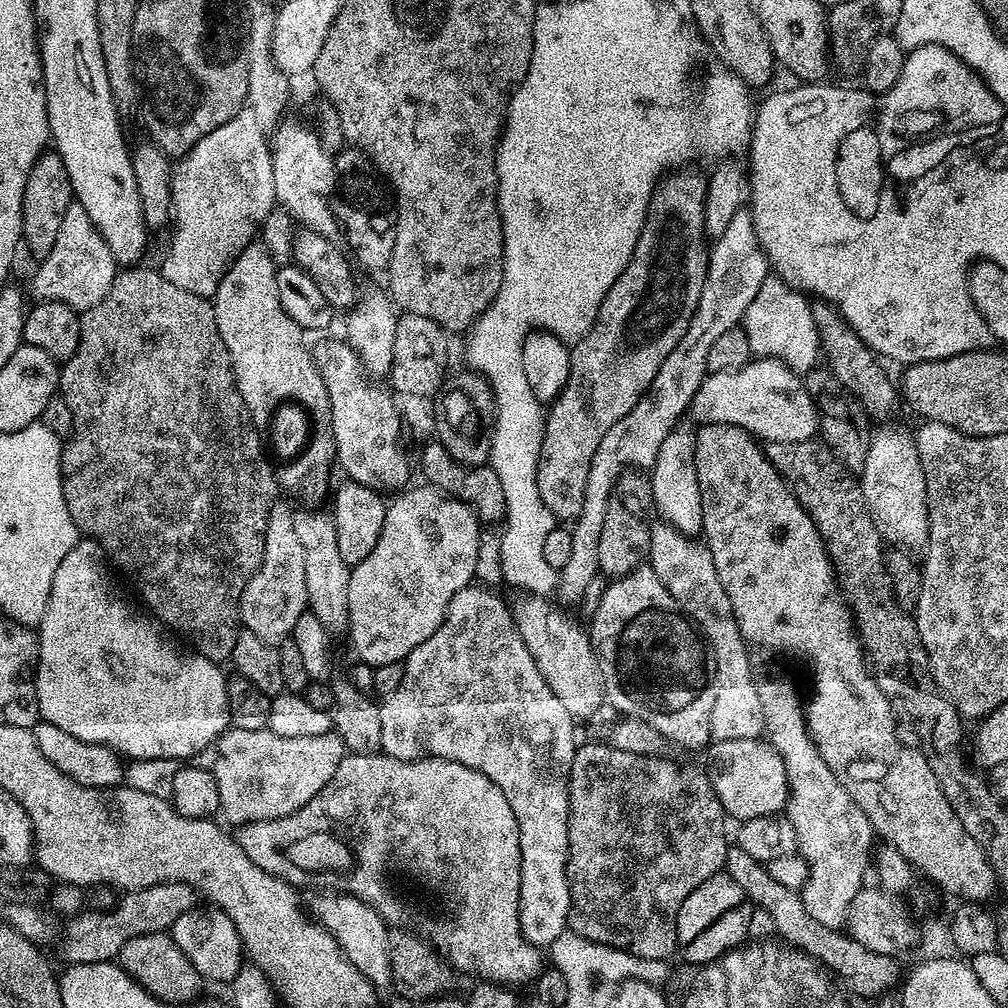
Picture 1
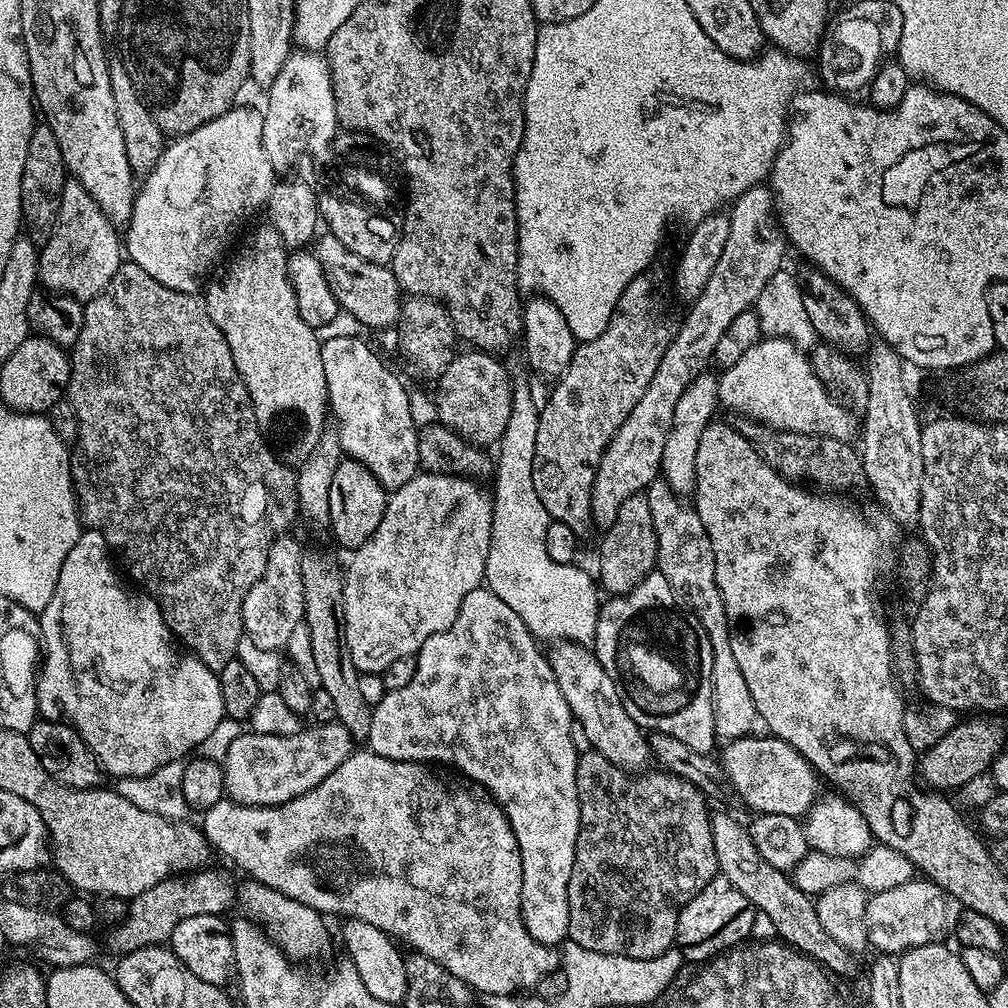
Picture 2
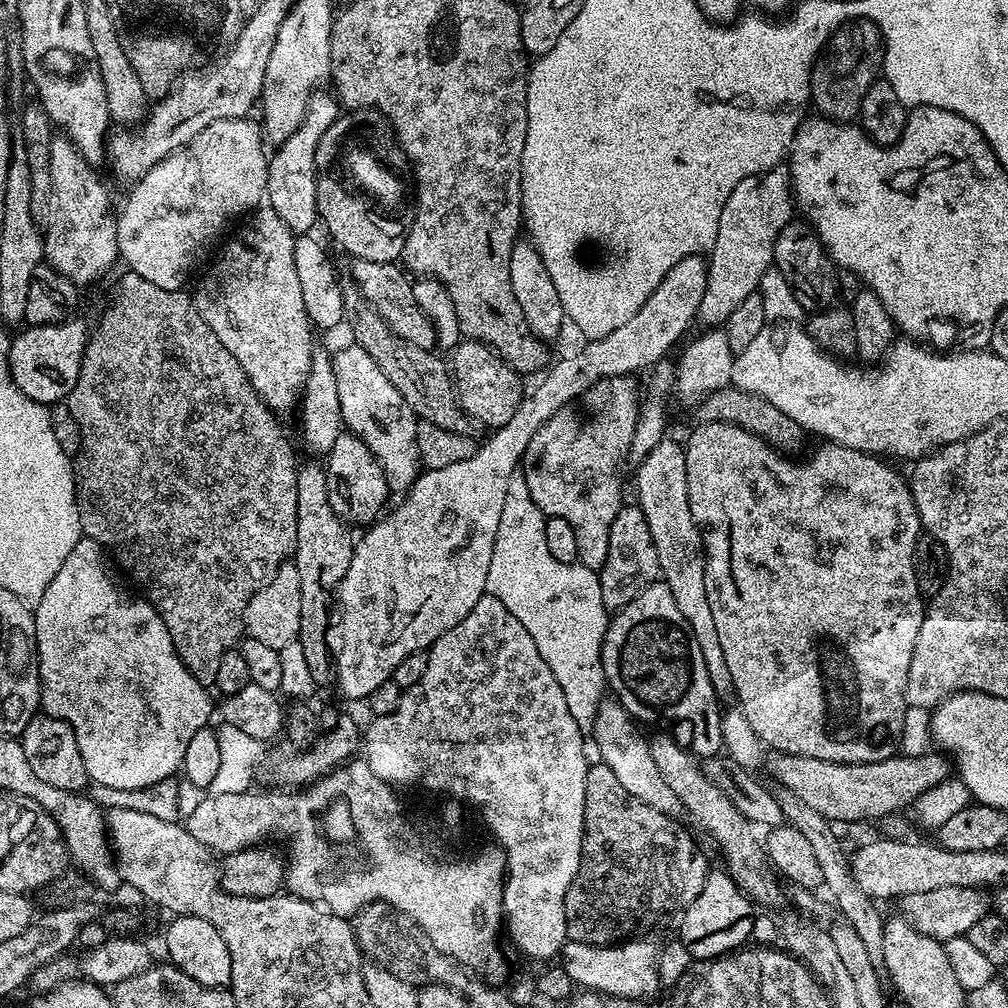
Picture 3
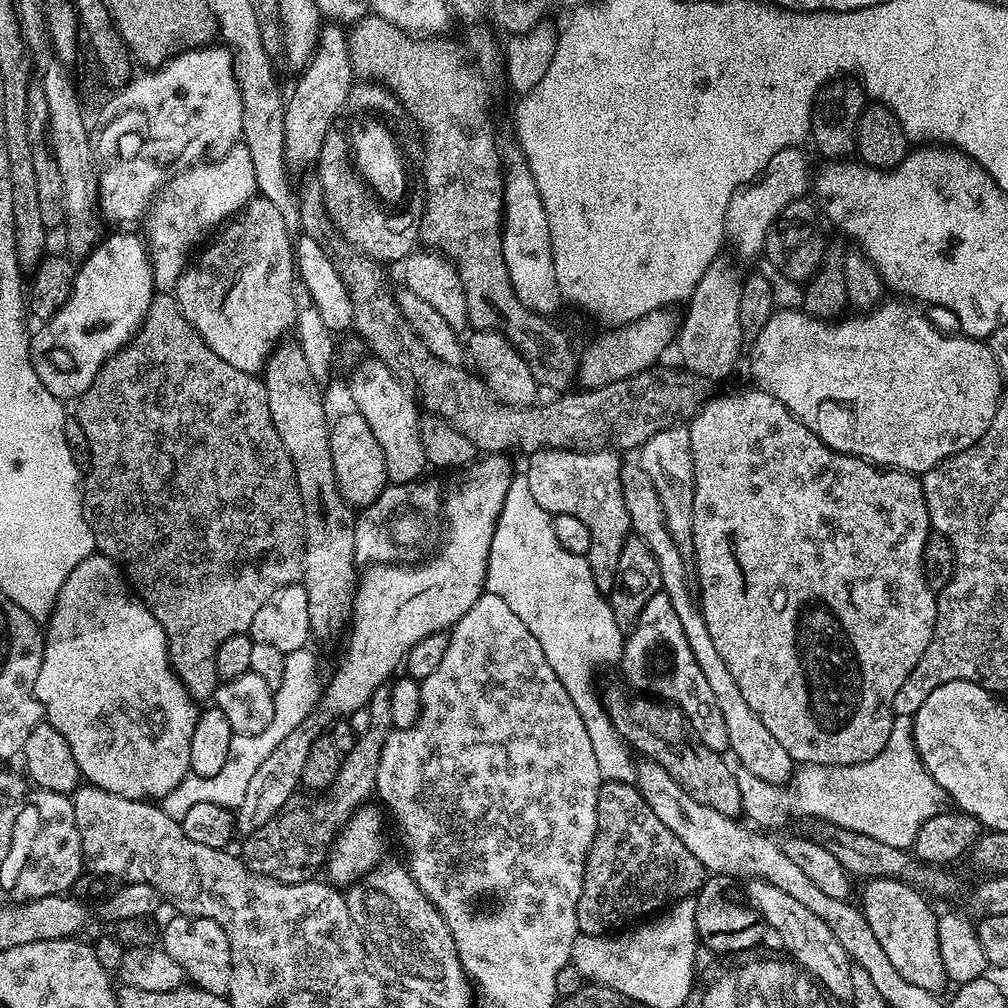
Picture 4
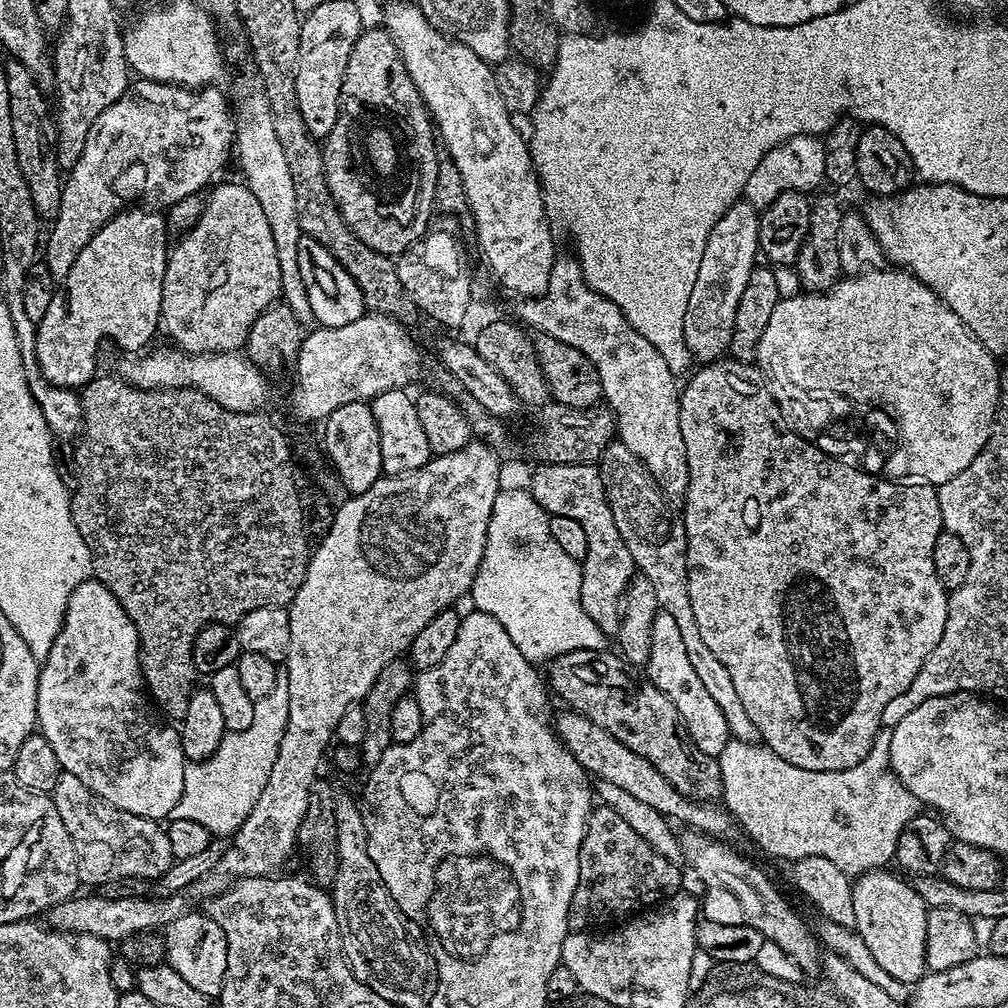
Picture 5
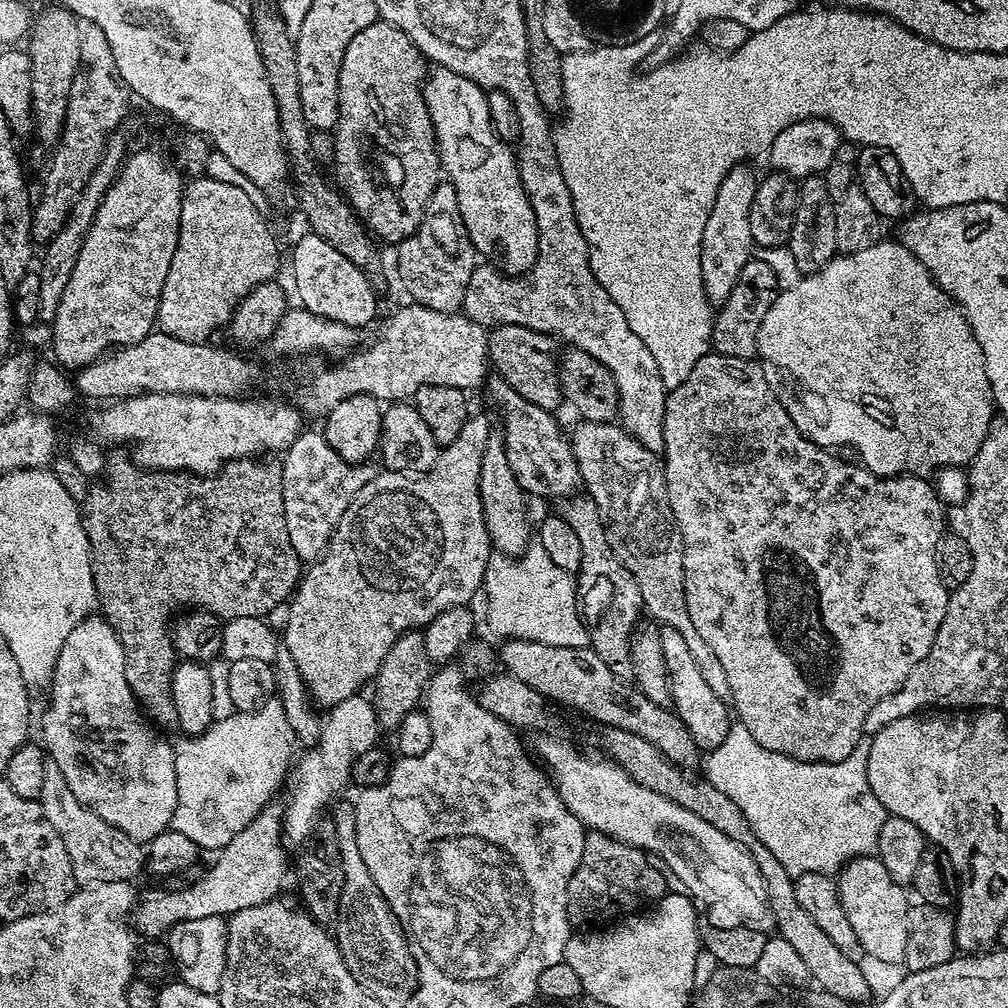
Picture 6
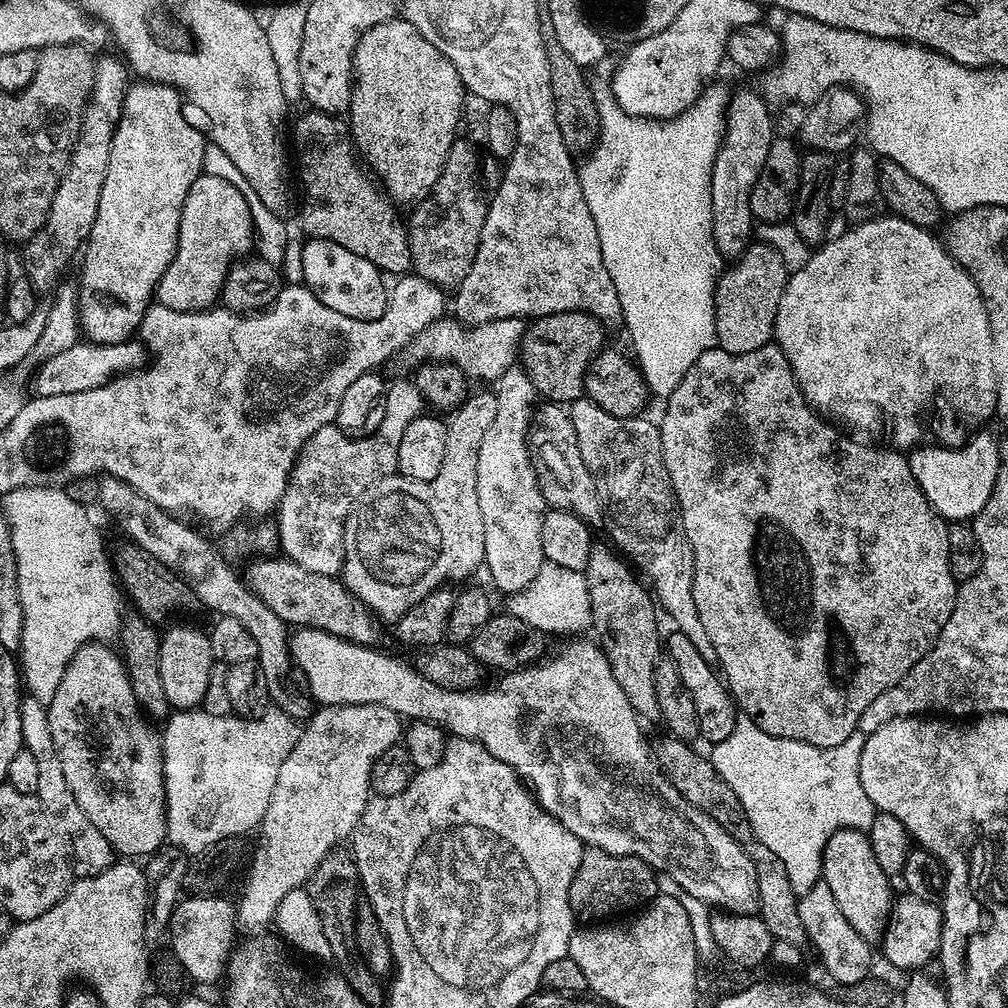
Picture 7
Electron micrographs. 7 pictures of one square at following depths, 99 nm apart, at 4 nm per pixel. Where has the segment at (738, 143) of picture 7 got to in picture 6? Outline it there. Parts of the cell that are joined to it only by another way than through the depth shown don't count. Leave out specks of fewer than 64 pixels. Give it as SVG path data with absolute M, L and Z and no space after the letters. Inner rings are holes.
M748 166L732 168L730 174L722 178L722 186L718 186L710 218L706 218L706 230L702 230L702 282L709 301L716 306L730 298L730 290L734 290L734 284L742 274L742 266L746 266L746 262L754 256L750 208L754 206L758 176L744 167Z

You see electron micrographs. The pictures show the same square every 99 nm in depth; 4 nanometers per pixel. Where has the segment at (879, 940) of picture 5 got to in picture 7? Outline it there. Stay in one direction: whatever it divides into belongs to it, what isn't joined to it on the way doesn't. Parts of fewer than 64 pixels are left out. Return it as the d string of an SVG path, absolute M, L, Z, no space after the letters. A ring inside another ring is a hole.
M843 828L835 832L830 838L830 842L826 842L824 847L820 875L823 884L830 886L830 891L833 892L834 899L838 901L846 922L850 922L850 926L854 926L854 930L858 930L858 934L864 940L879 941L884 935L884 927L888 924L888 914L892 911L893 881L882 870L882 866L878 866L878 858L874 858L874 850L870 846L867 835L858 828Z

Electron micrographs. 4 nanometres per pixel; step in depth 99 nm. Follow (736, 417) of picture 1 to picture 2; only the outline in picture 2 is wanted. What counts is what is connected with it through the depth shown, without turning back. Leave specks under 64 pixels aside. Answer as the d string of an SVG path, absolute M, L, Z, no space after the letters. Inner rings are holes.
M762 338L734 366L723 369L719 373L718 400L721 405L729 408L729 413L748 416L758 424L768 424L783 432L797 432L798 434L814 434L815 436L833 436L839 440L851 441L853 413L841 401L835 400L829 392L818 382L812 369L811 359L801 349L795 348L788 340Z

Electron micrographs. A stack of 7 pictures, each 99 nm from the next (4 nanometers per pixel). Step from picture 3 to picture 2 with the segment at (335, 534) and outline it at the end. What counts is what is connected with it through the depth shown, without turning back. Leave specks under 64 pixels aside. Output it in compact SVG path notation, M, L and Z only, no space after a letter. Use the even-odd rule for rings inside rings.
M309 551L302 558L302 586L304 587L304 618L303 623L309 628L310 645L314 656L314 666L320 675L319 687L322 687L334 698L337 711L336 719L344 726L353 741L367 741L370 734L373 705L362 698L358 690L357 672L350 654L344 647L344 629L337 609L344 599L344 582L334 565L320 552Z

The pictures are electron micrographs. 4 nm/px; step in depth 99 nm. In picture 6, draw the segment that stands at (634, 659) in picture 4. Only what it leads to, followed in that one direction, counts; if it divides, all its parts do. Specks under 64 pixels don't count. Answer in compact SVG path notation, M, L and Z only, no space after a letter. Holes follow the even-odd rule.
M667 626L661 627L660 637L662 638L662 654L666 657L666 670L670 678L672 704L676 715L690 730L697 748L711 750L722 746L728 729L734 723L729 705L722 698L718 698L714 690L710 690L706 678L702 678L702 670L698 670L698 662L694 662L694 654L690 654L690 646L686 646L686 638L682 638L678 630Z

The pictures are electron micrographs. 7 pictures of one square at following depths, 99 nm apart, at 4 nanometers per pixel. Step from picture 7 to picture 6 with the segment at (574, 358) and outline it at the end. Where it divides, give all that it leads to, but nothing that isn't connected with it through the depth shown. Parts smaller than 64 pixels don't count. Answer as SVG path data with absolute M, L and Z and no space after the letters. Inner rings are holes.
M497 324L488 332L488 358L495 375L518 390L526 402L534 402L534 406L542 406L542 410L550 413L555 413L564 400L556 347L553 337L517 324Z

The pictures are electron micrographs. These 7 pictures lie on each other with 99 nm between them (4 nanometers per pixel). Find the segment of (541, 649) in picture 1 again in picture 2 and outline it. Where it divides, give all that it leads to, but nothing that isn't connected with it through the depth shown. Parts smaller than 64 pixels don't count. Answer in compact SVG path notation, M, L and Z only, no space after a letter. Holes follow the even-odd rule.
M560 642L550 652L550 663L554 670L554 678L570 706L575 723L584 731L591 747L602 753L610 762L625 770L640 770L650 760L650 740L645 729L626 714L626 706L622 706L622 698L618 698L618 690L600 665L595 651L583 644Z

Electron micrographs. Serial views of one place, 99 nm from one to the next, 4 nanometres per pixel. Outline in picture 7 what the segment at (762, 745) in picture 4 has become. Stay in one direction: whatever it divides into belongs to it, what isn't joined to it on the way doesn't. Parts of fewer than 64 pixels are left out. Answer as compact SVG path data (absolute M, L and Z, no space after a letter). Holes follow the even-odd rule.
M587 398L573 400L570 415L574 434L578 434L578 450L582 450L582 458L600 495L606 524L608 520L608 536L613 540L611 543L650 585L663 615L665 612L676 623L675 631L690 638L701 655L711 657L710 638L706 638L702 618L698 618L698 606L694 606L692 551L684 537L676 496L664 465L659 427L645 418L614 418Z

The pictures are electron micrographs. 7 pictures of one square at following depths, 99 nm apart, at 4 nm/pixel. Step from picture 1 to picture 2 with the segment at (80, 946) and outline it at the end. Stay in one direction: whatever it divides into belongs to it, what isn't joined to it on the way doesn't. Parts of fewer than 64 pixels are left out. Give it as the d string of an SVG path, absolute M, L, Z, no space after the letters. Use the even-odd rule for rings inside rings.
M193 871L187 877L188 881L184 878L163 880L150 886L150 890L142 890L142 894L133 896L127 901L128 915L113 927L116 929L108 936L109 950L123 954L146 946L163 945L171 941L178 922L186 922L186 918L194 918L198 914L218 916L227 913L227 908L238 900L237 881L232 881L224 872L208 871Z

